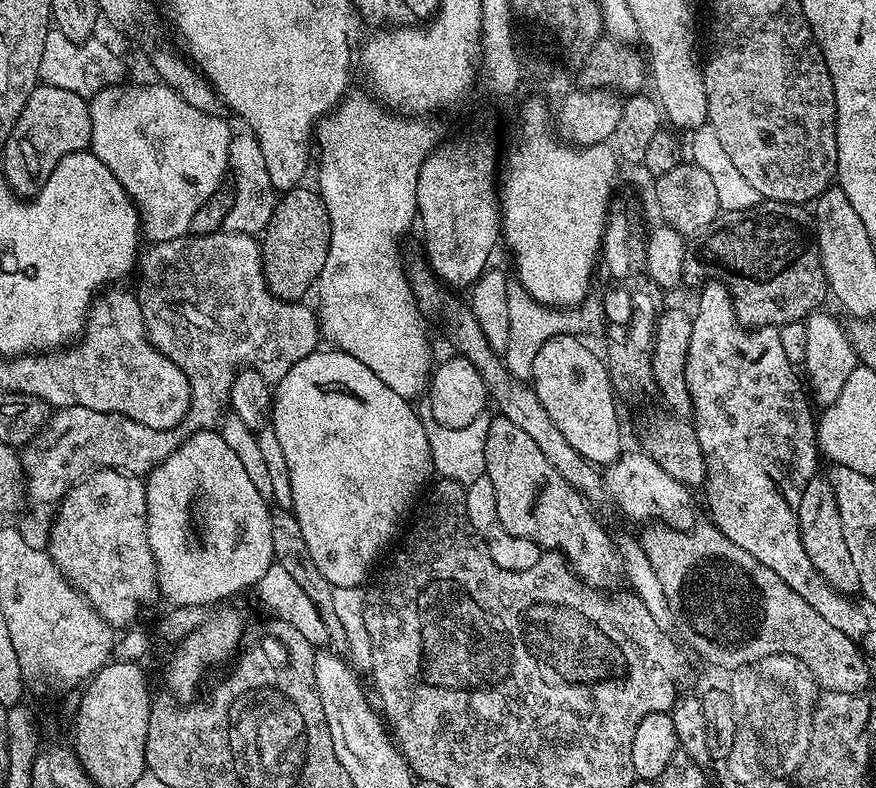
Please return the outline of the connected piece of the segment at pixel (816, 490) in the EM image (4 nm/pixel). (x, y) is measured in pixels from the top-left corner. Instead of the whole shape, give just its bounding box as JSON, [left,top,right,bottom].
[798,475,859,594]

